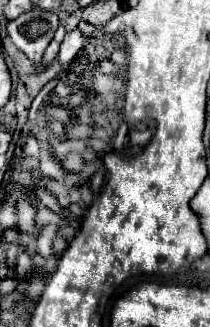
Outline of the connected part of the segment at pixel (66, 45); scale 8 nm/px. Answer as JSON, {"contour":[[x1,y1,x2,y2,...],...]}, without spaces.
{"contour":[[73,29,65,35,65,39,61,43,61,49,59,49,59,61,63,63,63,67,67,67,75,59,75,55,83,49,85,39,87,37,79,29]]}

